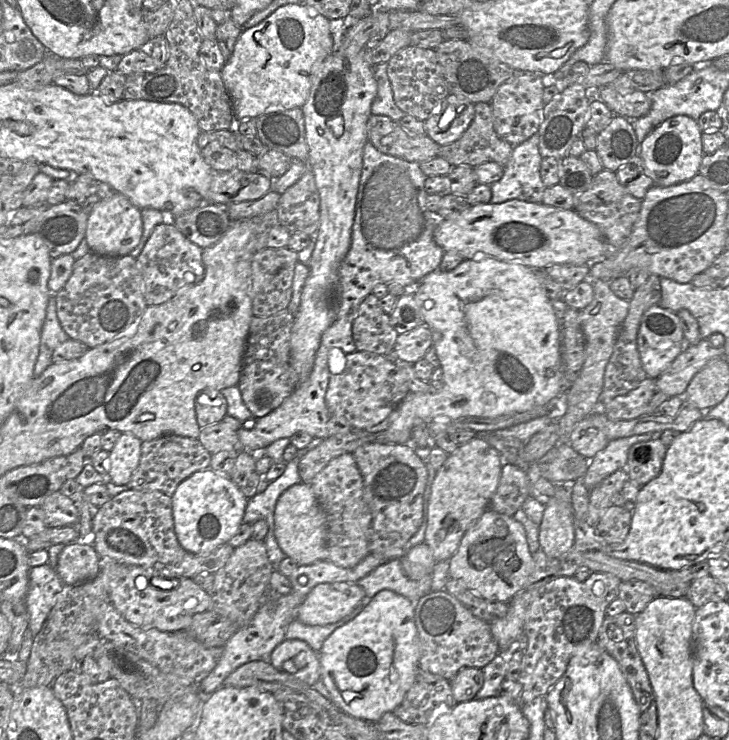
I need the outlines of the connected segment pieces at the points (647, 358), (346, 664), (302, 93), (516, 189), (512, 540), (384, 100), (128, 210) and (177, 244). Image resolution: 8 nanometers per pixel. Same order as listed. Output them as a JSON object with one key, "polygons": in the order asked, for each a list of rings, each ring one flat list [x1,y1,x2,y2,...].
{"polygons":[[[656,304,643,314,637,346,648,378,657,379,686,346,677,314]],[[381,590,367,599,364,608,351,621,337,628,324,641,318,654,321,680,335,706,358,719,377,722,385,713,393,712,414,683,420,658,420,642,415,625,415,605,410,599,391,590]],[[292,3,279,7,256,26,243,29,232,55,220,71,236,119,256,118,270,110,301,108,306,103,314,75,333,52,329,21,303,3]],[[538,132,514,146,509,162,504,166,503,177,490,185,492,191,490,202,500,204,518,199,543,203,546,187,540,174,542,159]],[[488,508,463,535,457,551,449,559,449,577,462,583,486,600,508,602,518,592,526,589,528,577,534,569,533,554,529,550,525,530,514,517]],[[380,63,374,67,374,77,377,82,377,95,371,106,371,114,387,116,399,122,405,113,394,102,391,83,387,74,387,63]],[[115,193,112,197,100,200,88,216,84,240,90,253,101,256,124,256,131,253,139,244,143,231,141,209,123,194]],[[171,218,154,228,136,260,143,278,143,295,147,306,167,302,179,290,200,282,204,276,202,249,188,240]]]}

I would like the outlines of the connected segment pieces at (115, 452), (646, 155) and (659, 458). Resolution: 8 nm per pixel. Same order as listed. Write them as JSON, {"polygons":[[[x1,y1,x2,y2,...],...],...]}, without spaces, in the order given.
{"polygons":[[[122,433,109,452,110,481,116,485,126,485,139,465,141,440,131,433]],[[676,115,663,121,645,137,638,154,654,185,675,185,690,180,699,173,704,156,702,133,697,120,687,115]],[[652,439,633,445,628,452,625,471,629,481,642,487,661,471,667,447,660,439]]]}

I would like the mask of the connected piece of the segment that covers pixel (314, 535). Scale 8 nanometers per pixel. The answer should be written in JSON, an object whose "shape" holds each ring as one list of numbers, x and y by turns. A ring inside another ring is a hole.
{"shape":[[310,483,294,484,280,495,275,506,274,530,281,550,299,566,327,560,327,519]]}

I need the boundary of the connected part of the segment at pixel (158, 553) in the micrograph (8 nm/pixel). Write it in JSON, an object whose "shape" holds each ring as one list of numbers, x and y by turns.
{"shape":[[125,490,99,507,92,520,93,547,100,558,151,569,154,577,193,578,200,573,216,573,234,549,222,544,207,554,193,554,179,544,172,515,171,496,159,491]]}

